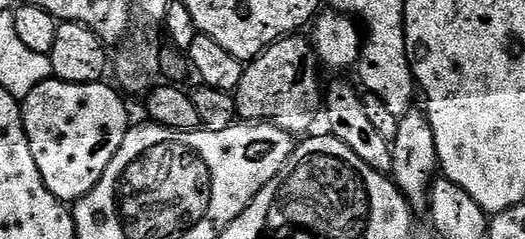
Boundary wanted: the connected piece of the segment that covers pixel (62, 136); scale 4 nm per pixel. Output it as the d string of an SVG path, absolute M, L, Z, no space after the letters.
M51 78L40 82L40 86L36 86L36 90L32 90L32 94L21 101L22 121L32 158L36 158L36 170L40 170L44 186L57 200L73 202L85 196L104 174L120 142L124 142L124 134L131 127L132 119L126 113L123 93L117 87L114 88L109 88L106 82L73 84L67 80Z

